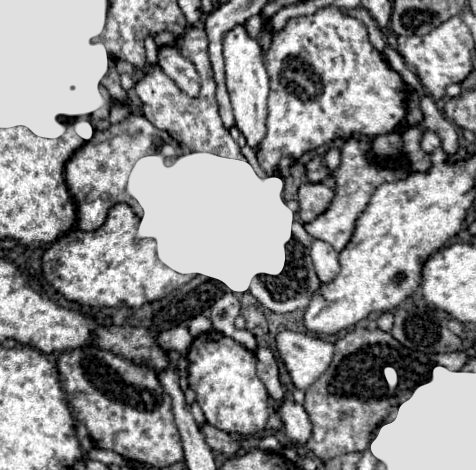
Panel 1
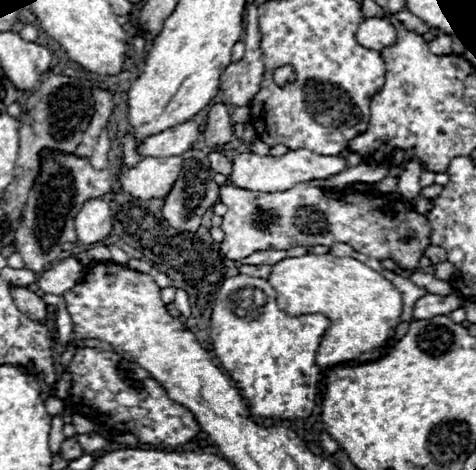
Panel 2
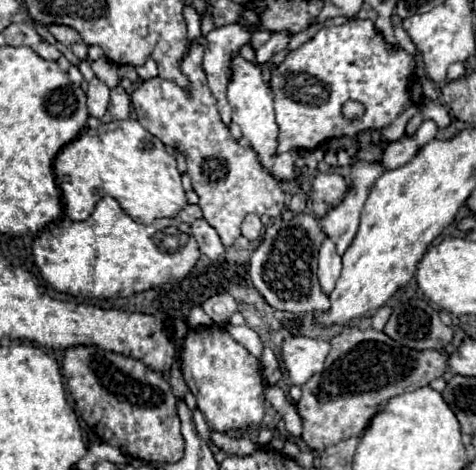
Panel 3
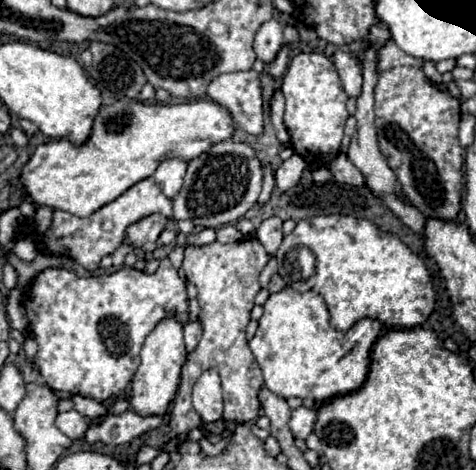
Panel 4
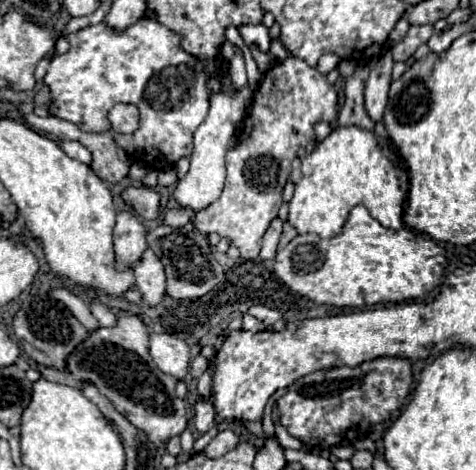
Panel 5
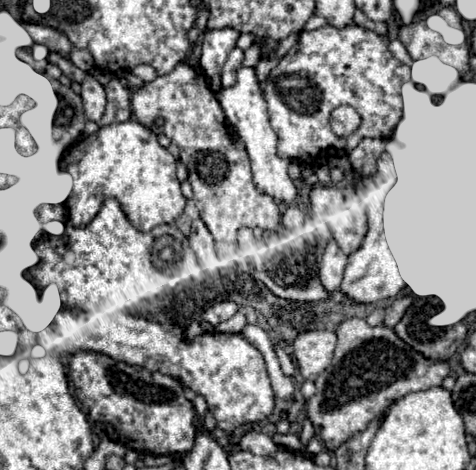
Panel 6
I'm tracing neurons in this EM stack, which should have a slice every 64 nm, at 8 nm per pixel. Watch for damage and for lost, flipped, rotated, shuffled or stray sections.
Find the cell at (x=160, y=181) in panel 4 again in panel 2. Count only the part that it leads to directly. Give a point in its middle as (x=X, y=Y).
(x=152, y=176)

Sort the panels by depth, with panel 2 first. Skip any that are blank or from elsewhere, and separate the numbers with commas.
2, 5, 6, 3, 1, 4

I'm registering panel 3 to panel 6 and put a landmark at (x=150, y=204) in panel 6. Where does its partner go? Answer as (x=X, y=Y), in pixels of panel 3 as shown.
(x=152, y=203)

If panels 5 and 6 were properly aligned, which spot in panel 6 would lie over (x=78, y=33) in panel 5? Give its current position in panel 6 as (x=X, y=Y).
(x=384, y=36)

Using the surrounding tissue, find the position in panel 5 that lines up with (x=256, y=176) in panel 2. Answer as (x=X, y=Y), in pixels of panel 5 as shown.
(x=198, y=192)

